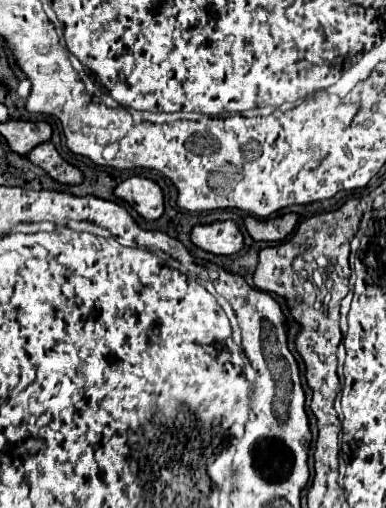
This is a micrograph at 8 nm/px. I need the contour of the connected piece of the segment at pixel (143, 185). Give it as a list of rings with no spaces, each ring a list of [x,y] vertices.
[[[130,177],[122,181],[116,189],[114,195],[126,203],[130,203],[140,217],[146,221],[154,221],[164,213],[164,199],[160,187],[144,177]]]

